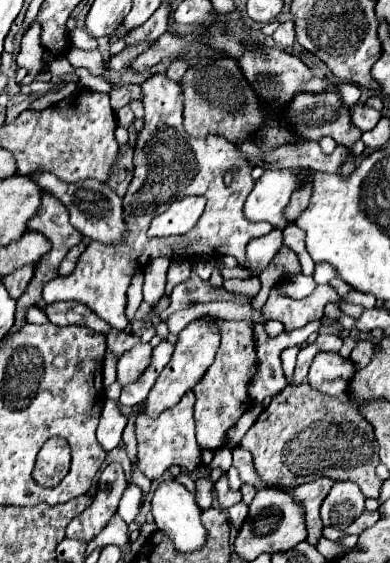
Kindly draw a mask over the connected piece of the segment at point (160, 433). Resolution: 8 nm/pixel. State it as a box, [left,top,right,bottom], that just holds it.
[135,390,201,480]

